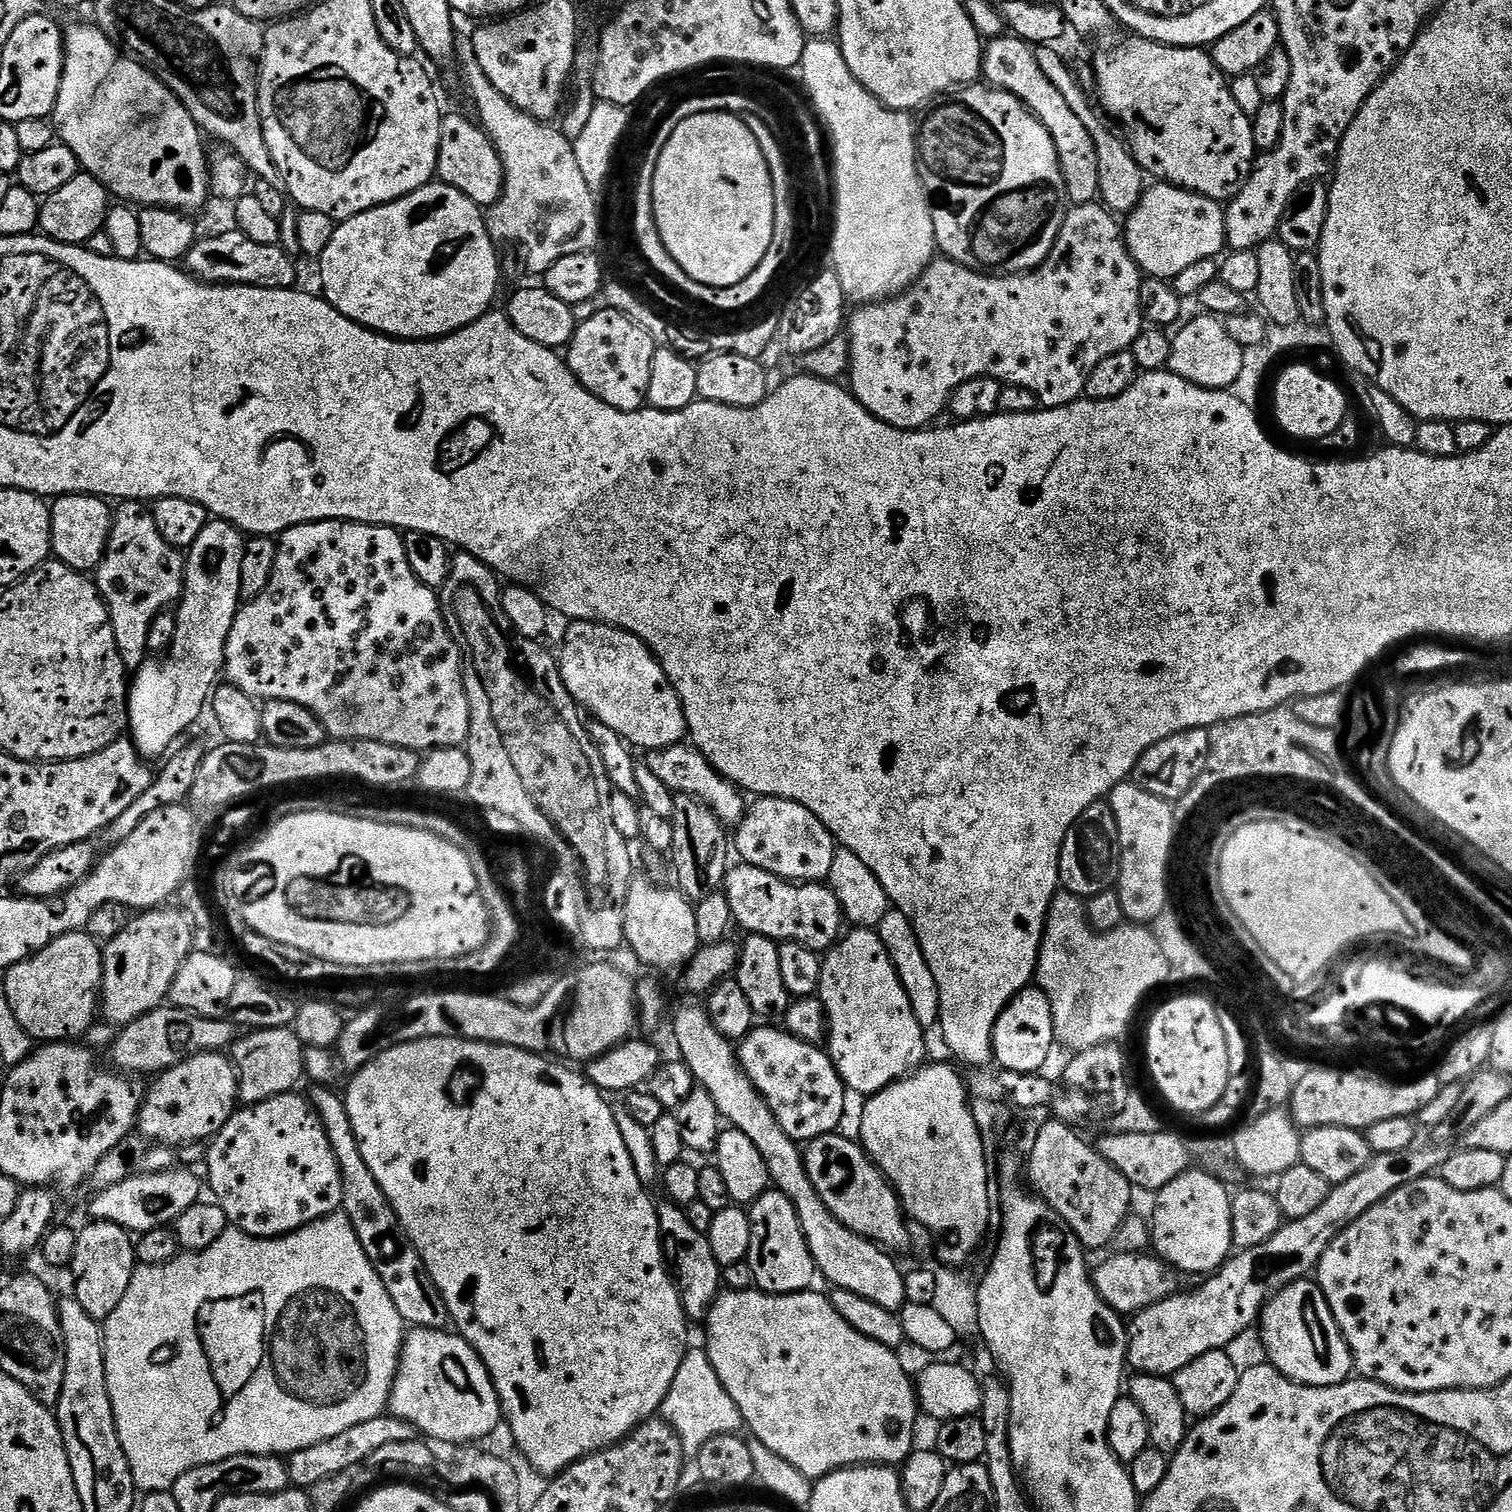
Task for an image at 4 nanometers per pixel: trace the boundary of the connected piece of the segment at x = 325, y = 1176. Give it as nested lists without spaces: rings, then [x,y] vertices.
[[[297,1094],[275,1096],[261,1104],[249,1104],[241,1107],[239,1110],[233,1112],[232,1117],[226,1122],[226,1126],[222,1126],[222,1130],[217,1136],[212,1137],[206,1148],[206,1165],[208,1164],[208,1180],[206,1176],[206,1184],[207,1187],[208,1184],[212,1187],[213,1194],[211,1193],[211,1195],[214,1197],[215,1203],[220,1204],[222,1210],[226,1210],[226,1218],[231,1227],[242,1230],[251,1236],[271,1238],[273,1236],[285,1236],[291,1232],[296,1232],[302,1226],[306,1226],[310,1222],[339,1213],[344,1202],[340,1163],[334,1154],[334,1150],[330,1146],[330,1138],[322,1126],[320,1115],[316,1113],[315,1108],[312,1107],[311,1099],[309,1099],[307,1095],[296,1095]]]

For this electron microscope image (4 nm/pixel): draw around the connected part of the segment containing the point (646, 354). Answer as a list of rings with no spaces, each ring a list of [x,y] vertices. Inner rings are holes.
[[[604,306],[590,318],[579,321],[574,338],[566,346],[570,370],[590,394],[602,398],[614,410],[638,412],[648,404],[650,366],[658,347],[657,337],[616,309]]]

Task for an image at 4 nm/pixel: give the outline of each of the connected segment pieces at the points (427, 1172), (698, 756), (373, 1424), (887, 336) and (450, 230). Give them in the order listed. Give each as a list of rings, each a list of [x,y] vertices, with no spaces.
[[[426,1038],[418,1042],[406,1042],[402,1046],[394,1046],[386,1050],[374,1062],[361,1068],[347,1081],[348,1096],[343,1097],[344,1105],[348,1107],[350,1122],[354,1126],[354,1134],[358,1138],[358,1146],[362,1150],[362,1158],[366,1158],[366,1166],[370,1166],[370,1174],[378,1178],[378,1186],[386,1194],[390,1206],[394,1206],[394,1214],[398,1222],[404,1228],[405,1234],[412,1239],[413,1246],[418,1250],[434,1286],[442,1294],[442,1298],[448,1307],[449,1317],[454,1321],[455,1331],[467,1344],[477,1352],[490,1374],[490,1378],[496,1387],[496,1393],[500,1399],[500,1410],[506,1421],[506,1428],[512,1431],[516,1444],[520,1447],[522,1455],[528,1459],[528,1464],[533,1473],[545,1478],[555,1478],[565,1472],[578,1460],[586,1456],[593,1456],[595,1452],[601,1452],[604,1448],[613,1448],[622,1440],[627,1440],[639,1424],[645,1424],[647,1420],[653,1419],[663,1409],[666,1394],[670,1394],[670,1386],[674,1382],[674,1374],[678,1374],[678,1366],[682,1366],[682,1358],[690,1351],[688,1344],[688,1327],[690,1321],[684,1314],[684,1304],[680,1300],[680,1289],[670,1271],[668,1262],[664,1258],[664,1246],[660,1239],[660,1227],[658,1226],[657,1205],[652,1204],[648,1197],[649,1189],[638,1178],[638,1170],[634,1170],[634,1162],[630,1162],[630,1153],[626,1150],[626,1142],[622,1142],[622,1130],[618,1130],[618,1122],[613,1105],[608,1105],[605,1093],[595,1088],[588,1081],[587,1075],[571,1072],[563,1068],[555,1059],[545,1058],[543,1055],[527,1052],[514,1046],[505,1044],[487,1044],[477,1040],[459,1040],[458,1038]]]
[[[681,742],[669,748],[653,748],[647,753],[646,762],[654,775],[661,782],[666,782],[673,794],[695,796],[726,826],[737,826],[743,822],[746,813],[745,793],[725,776],[718,774],[718,770],[714,770],[714,766],[710,766],[708,759],[691,743]]]
[[[385,1414],[370,1418],[370,1422],[350,1426],[350,1430],[342,1430],[342,1434],[326,1438],[326,1442],[314,1442],[314,1446],[306,1446],[306,1450],[298,1450],[287,1457],[290,1485],[300,1490],[310,1490],[322,1482],[322,1478],[359,1469],[359,1464],[367,1465],[370,1454],[375,1454],[381,1446],[390,1446],[393,1442],[410,1442],[417,1439],[417,1436],[415,1426],[397,1416]]]
[[[1103,203],[1077,204],[1069,207],[1068,215],[1062,222],[1062,230],[1052,247],[1052,253],[1032,272],[1022,272],[1019,276],[985,274],[975,272],[973,268],[967,268],[964,264],[955,264],[953,260],[947,258],[936,258],[905,292],[892,297],[891,300],[878,300],[875,304],[859,305],[855,309],[857,312],[853,316],[851,313],[846,320],[846,335],[850,346],[850,362],[846,376],[847,379],[852,379],[850,391],[858,402],[862,402],[862,406],[866,406],[866,410],[870,410],[870,414],[874,414],[874,418],[895,428],[909,430],[927,429],[936,422],[931,420],[938,419],[940,411],[943,413],[947,409],[948,402],[952,399],[954,390],[958,390],[958,386],[983,376],[989,376],[1004,384],[1026,386],[1026,390],[1036,393],[1044,408],[1061,408],[1072,404],[1084,396],[1086,378],[1090,378],[1094,366],[1098,366],[1098,362],[1102,362],[1102,358],[1110,354],[1129,351],[1145,327],[1146,321],[1140,306],[1141,283],[1142,273],[1132,255],[1128,253],[1121,221]]]
[[[433,182],[414,190],[408,196],[383,204],[377,208],[366,210],[349,220],[341,220],[334,230],[334,238],[326,245],[326,250],[318,258],[320,264],[320,284],[322,295],[328,303],[334,305],[346,318],[366,326],[371,332],[381,332],[384,336],[392,336],[396,340],[438,340],[449,336],[459,328],[472,324],[493,307],[492,299],[500,288],[500,260],[496,257],[497,241],[488,232],[488,222],[479,204],[474,203],[466,194],[462,194],[454,186]]]

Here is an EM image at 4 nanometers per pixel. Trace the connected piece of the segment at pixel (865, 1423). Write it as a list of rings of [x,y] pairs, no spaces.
[[[731,1290],[721,1291],[720,1295],[716,1297],[716,1301],[708,1309],[706,1317],[706,1325],[708,1324],[708,1344],[706,1343],[706,1351],[710,1362],[714,1366],[714,1370],[718,1370],[718,1378],[722,1382],[722,1386],[726,1386],[726,1394],[730,1394],[730,1398],[734,1398],[734,1402],[738,1406],[738,1410],[742,1414],[745,1425],[750,1429],[752,1427],[751,1435],[755,1439],[760,1440],[767,1448],[774,1450],[774,1454],[778,1454],[778,1458],[786,1458],[786,1462],[790,1462],[790,1466],[794,1466],[801,1474],[807,1476],[809,1480],[815,1482],[822,1476],[829,1476],[831,1472],[837,1472],[839,1468],[855,1468],[865,1464],[882,1464],[885,1466],[900,1466],[907,1460],[910,1453],[914,1450],[912,1444],[916,1440],[916,1416],[918,1417],[918,1401],[916,1398],[916,1389],[914,1387],[913,1377],[908,1377],[908,1372],[904,1369],[904,1364],[899,1360],[897,1353],[891,1348],[882,1346],[878,1342],[874,1342],[870,1338],[866,1338],[862,1334],[858,1334],[858,1330],[854,1330],[850,1326],[850,1322],[846,1322],[846,1318],[842,1318],[842,1314],[838,1314],[838,1310],[834,1310],[831,1299],[827,1295],[824,1296],[817,1290],[809,1290],[806,1292],[791,1292],[785,1296],[775,1296],[772,1292],[761,1292],[753,1290],[750,1292],[733,1292]]]

